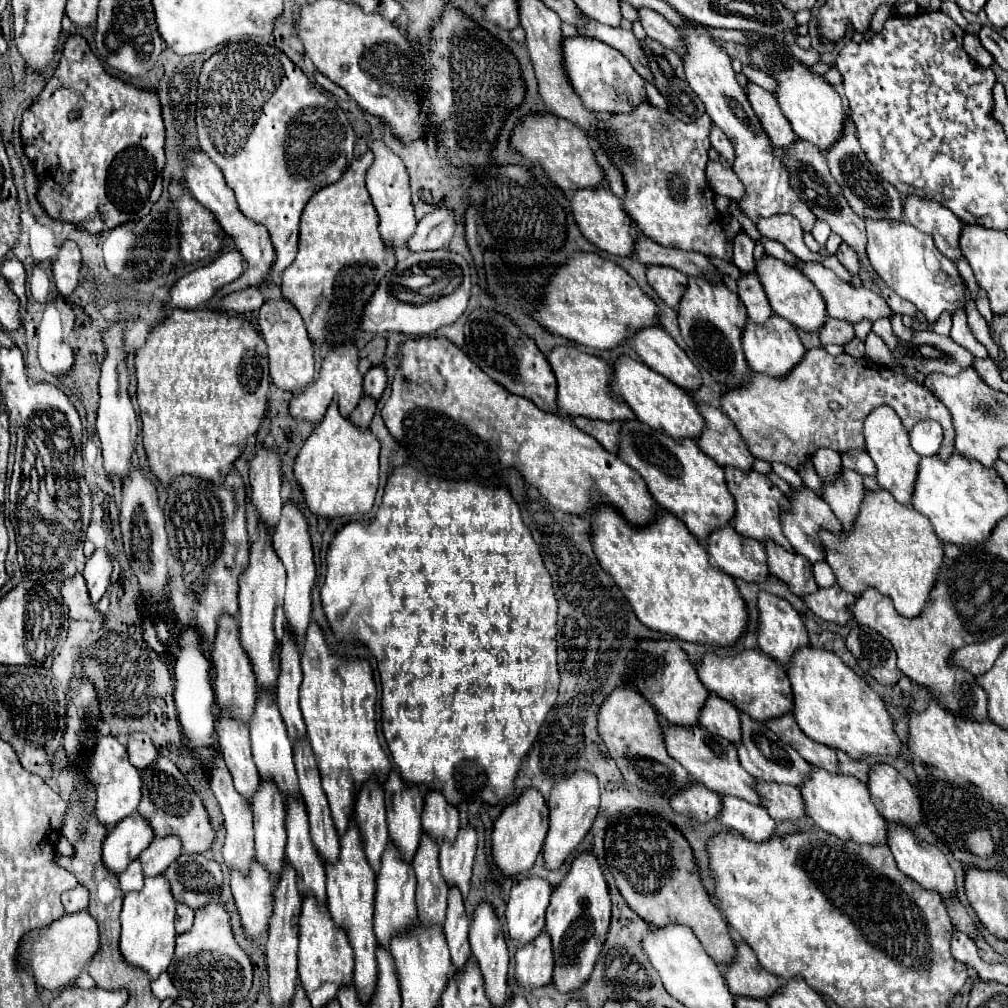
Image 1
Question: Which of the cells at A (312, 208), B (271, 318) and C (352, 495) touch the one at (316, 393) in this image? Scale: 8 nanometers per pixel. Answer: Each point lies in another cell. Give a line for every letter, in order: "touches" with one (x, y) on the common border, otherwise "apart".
A: touches (343, 345)
B: touches (309, 383)
C: touches (338, 411)

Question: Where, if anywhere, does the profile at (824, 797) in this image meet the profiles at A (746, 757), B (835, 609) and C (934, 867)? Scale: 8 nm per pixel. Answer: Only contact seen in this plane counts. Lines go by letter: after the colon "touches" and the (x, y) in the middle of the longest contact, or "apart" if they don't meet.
A: touches (805, 775)
B: apart
C: touches (885, 833)

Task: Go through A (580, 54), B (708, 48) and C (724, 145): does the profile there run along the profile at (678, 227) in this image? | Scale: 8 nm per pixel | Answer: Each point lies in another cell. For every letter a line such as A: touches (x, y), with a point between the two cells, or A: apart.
A: touches (627, 111)
B: touches (709, 118)
C: touches (709, 136)

